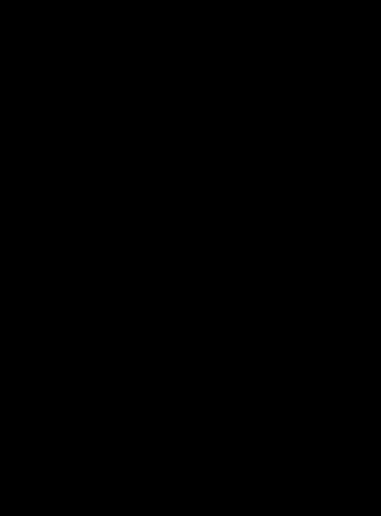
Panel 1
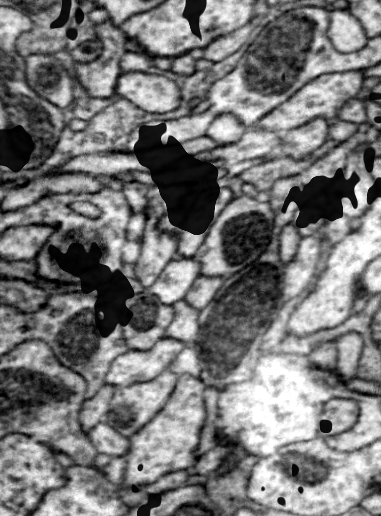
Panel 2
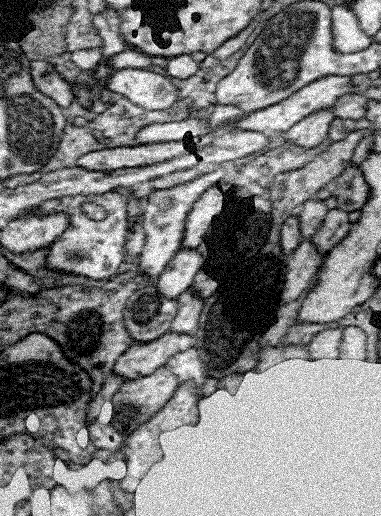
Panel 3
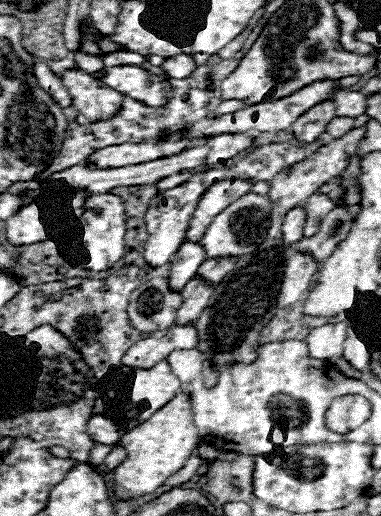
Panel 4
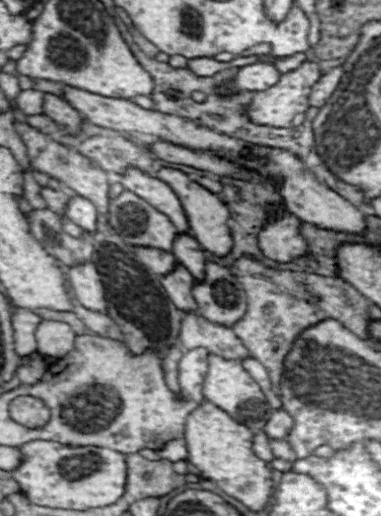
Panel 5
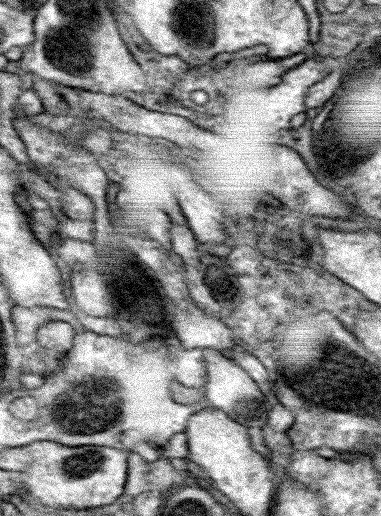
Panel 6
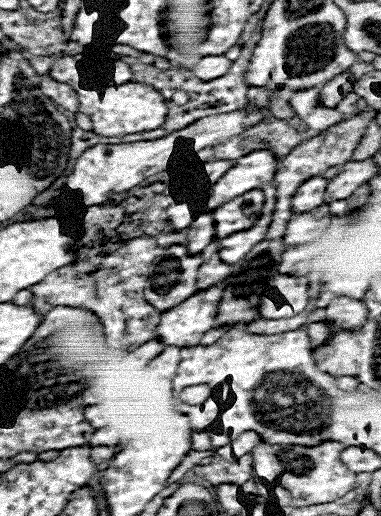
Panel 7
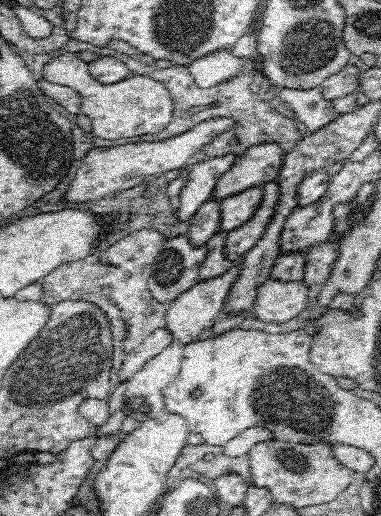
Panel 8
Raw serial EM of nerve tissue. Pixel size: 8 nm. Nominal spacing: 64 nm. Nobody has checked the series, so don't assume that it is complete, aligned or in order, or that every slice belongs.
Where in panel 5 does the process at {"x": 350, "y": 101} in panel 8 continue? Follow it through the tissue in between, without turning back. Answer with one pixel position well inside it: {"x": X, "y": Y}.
{"x": 30, "y": 102}

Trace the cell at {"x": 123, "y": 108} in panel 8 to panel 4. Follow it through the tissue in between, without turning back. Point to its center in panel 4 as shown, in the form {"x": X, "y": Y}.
{"x": 97, "y": 103}

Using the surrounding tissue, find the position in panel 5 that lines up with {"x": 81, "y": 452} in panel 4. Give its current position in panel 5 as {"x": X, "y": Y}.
{"x": 299, "y": 452}

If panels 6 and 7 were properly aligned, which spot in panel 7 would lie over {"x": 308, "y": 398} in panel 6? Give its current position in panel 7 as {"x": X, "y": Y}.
{"x": 72, "y": 398}

